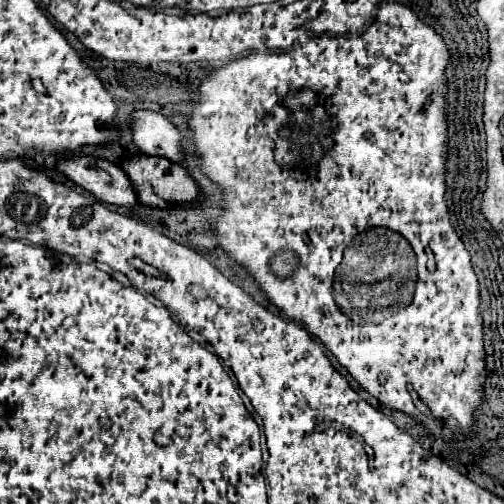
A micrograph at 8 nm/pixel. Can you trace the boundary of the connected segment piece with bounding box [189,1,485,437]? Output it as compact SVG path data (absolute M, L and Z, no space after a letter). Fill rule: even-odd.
M383 1L377 13L377 19L373 21L373 25L361 33L359 37L317 37L317 39L309 39L305 45L291 49L289 53L253 53L249 57L237 59L227 63L225 67L217 69L215 75L205 81L199 89L199 101L195 103L195 111L189 117L189 125L195 131L195 141L197 141L197 149L203 155L203 171L207 173L207 177L211 181L215 181L221 191L223 191L223 201L227 203L227 211L225 215L217 221L217 225L211 225L211 231L215 233L219 245L229 253L229 257L241 265L245 265L251 275L255 277L255 283L261 291L265 291L267 299L271 303L275 303L275 307L289 319L299 321L307 327L307 331L311 335L315 335L319 341L323 341L323 345L337 357L337 361L355 377L355 381L377 401L385 403L387 407L399 409L407 415L417 417L423 425L427 425L429 433L433 437L443 437L443 427L445 423L457 421L463 433L471 433L473 431L473 419L475 419L475 411L483 399L483 381L485 381L485 351L483 351L483 325L481 325L481 313L479 313L479 283L475 277L475 271L471 267L471 257L463 245L463 241L457 237L455 229L449 223L449 211L447 211L447 203L445 203L445 153L447 153L447 123L445 123L445 79L443 79L443 71L449 63L451 55L447 53L447 47L443 43L443 39L431 29L427 27L423 21L419 21L415 17L415 13L409 7L403 7L399 3L391 3L391 1ZM301 89L311 89L313 93L319 95L319 103L325 105L327 115L331 117L331 133L327 133L327 137L333 141L331 145L331 153L325 153L321 159L311 161L311 153L303 155L303 165L297 163L293 165L281 165L275 161L275 139L269 133L279 133L279 137L291 127L295 125L295 111L289 111L287 121L283 123L281 119L275 119L279 109L285 109L285 99L289 95L299 93ZM307 171L313 171L313 177L307 175ZM367 227L389 227L397 233L401 233L413 247L415 255L417 255L417 287L415 287L415 295L411 299L409 305L405 307L397 307L395 313L391 313L389 317L385 317L383 323L373 323L373 321L353 321L349 319L343 311L339 311L335 299L333 299L333 275L337 265L343 259L343 249L351 243L351 239L359 233L365 231ZM427 249L431 249L433 257L435 257L435 271L429 273L425 269L425 261L427 261Z

